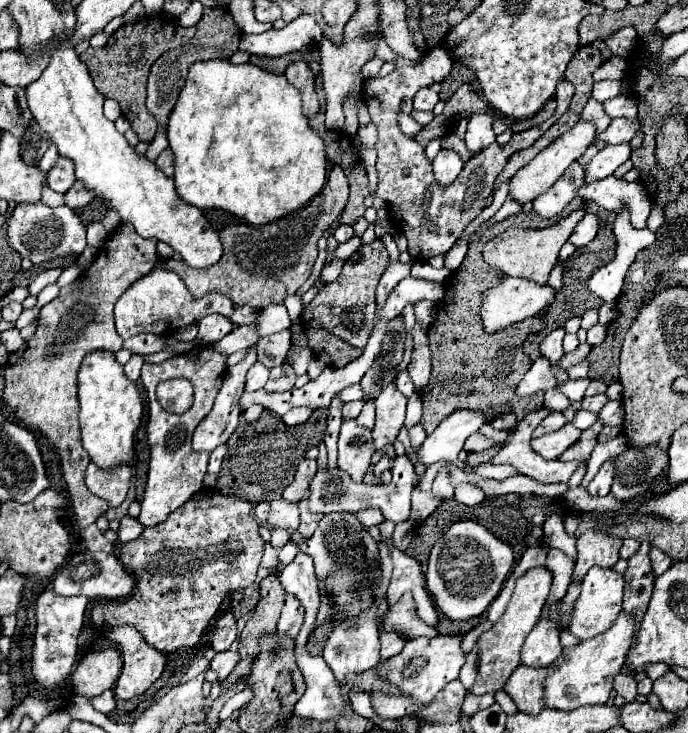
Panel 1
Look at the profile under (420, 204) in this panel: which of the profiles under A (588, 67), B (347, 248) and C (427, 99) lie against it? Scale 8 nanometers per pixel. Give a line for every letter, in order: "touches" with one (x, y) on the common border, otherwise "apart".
A: touches (543, 133)
B: apart
C: touches (420, 89)

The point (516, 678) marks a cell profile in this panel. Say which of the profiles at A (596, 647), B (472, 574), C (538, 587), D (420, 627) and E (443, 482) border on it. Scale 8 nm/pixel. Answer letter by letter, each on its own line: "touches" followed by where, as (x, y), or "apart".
A: touches (543, 689)
B: apart
C: touches (510, 676)
D: apart
E: apart

